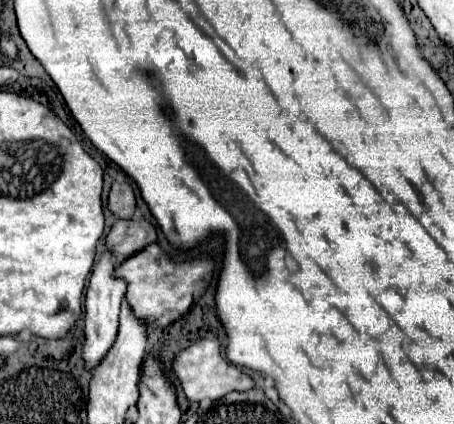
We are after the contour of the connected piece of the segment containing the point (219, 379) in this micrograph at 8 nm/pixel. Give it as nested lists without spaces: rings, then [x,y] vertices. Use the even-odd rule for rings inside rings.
[[[204,338],[200,342],[192,344],[190,348],[182,350],[176,356],[172,368],[174,368],[178,380],[184,388],[186,398],[196,400],[196,402],[202,402],[202,400],[212,400],[214,402],[214,400],[222,398],[228,392],[234,392],[234,390],[242,392],[242,390],[254,388],[254,378],[226,360],[226,356],[222,354],[218,338]]]

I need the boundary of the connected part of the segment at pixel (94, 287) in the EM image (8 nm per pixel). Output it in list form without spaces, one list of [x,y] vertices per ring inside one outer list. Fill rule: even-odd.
[[[104,250],[100,262],[94,266],[88,290],[86,290],[86,300],[84,300],[84,334],[86,334],[86,342],[84,342],[84,362],[88,370],[94,370],[98,366],[98,362],[104,358],[104,354],[110,350],[110,346],[116,340],[118,334],[118,314],[120,314],[120,302],[126,294],[126,282],[124,278],[118,278],[114,274],[114,254],[112,250]]]

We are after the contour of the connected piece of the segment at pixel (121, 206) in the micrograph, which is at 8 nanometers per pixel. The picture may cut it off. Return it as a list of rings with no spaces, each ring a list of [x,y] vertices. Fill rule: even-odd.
[[[114,182],[110,188],[108,196],[108,208],[118,216],[118,218],[132,218],[134,208],[136,208],[136,196],[134,188],[130,182]]]

